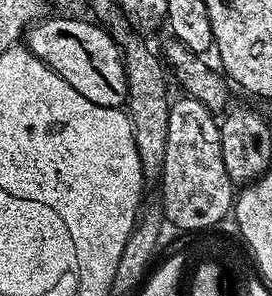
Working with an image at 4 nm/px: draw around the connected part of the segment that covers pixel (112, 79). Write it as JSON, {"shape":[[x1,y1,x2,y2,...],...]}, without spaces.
{"shape":[[48,17,39,19,30,26,28,30,30,52,40,58,49,69,56,71,56,75,60,75,60,79,64,79,64,83,72,83,72,87,76,87,76,91,80,91,80,95,84,95,84,99,88,99,91,103,113,109,125,106,129,95,128,79,122,50,119,49,113,36,101,24,95,23,93,20,90,22,81,21,78,17]]}

